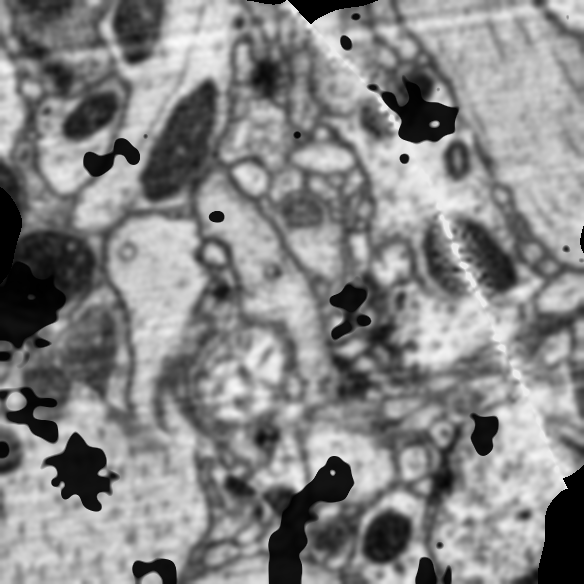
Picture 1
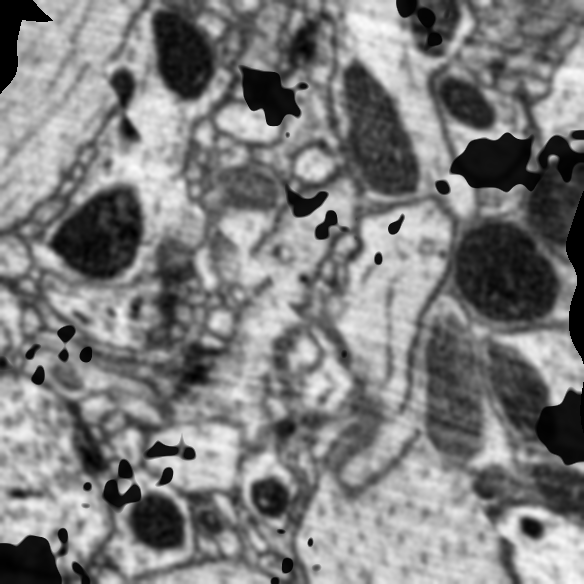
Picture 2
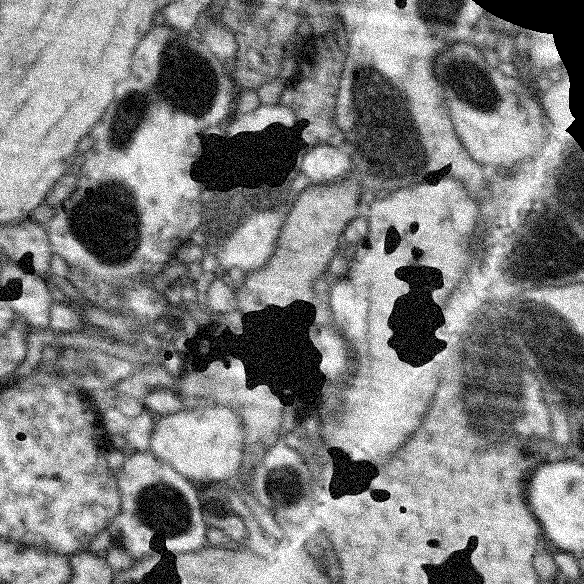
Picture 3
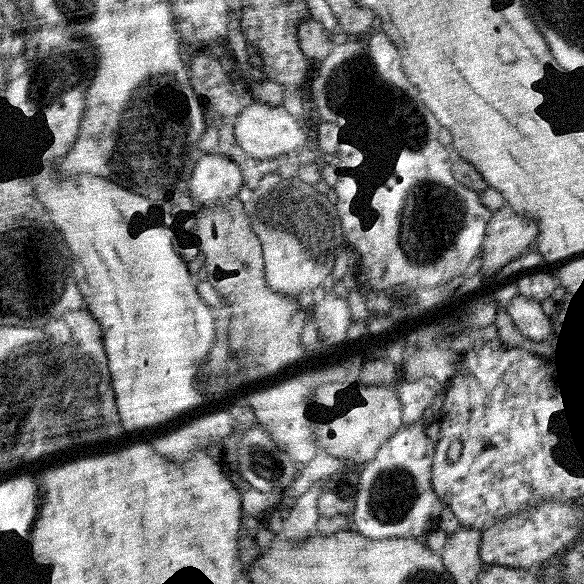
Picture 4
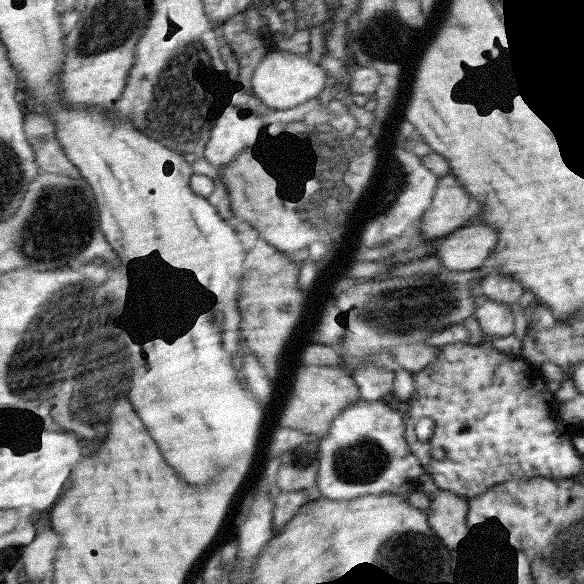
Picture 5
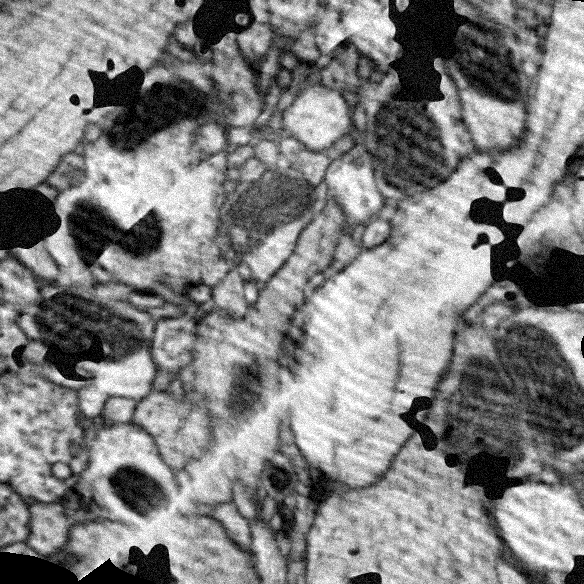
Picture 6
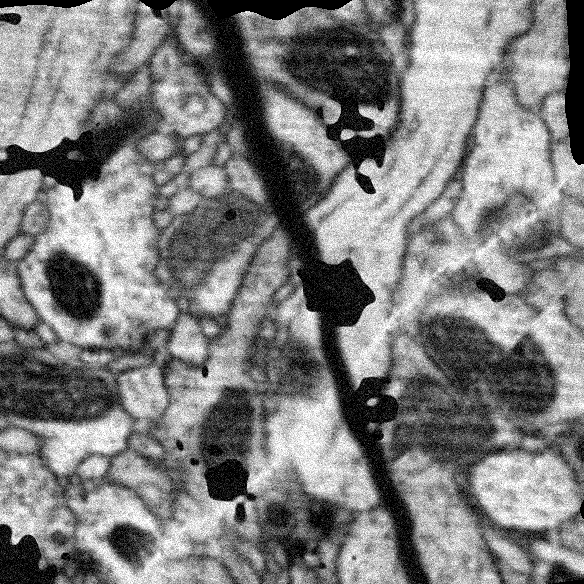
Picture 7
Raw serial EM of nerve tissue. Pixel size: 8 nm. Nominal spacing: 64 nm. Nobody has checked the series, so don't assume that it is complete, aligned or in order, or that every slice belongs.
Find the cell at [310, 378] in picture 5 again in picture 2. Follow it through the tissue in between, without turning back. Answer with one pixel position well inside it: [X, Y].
[200, 458]

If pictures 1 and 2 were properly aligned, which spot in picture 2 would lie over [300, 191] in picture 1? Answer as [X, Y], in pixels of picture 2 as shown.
[261, 164]

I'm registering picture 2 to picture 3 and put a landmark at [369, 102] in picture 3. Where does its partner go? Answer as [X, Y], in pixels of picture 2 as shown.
[359, 109]

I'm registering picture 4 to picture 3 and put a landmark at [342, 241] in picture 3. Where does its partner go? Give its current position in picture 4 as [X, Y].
[201, 260]

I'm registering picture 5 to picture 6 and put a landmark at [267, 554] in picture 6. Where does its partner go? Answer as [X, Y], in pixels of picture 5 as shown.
[251, 555]

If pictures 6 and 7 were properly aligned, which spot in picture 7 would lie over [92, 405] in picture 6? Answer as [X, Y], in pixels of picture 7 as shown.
[70, 465]

